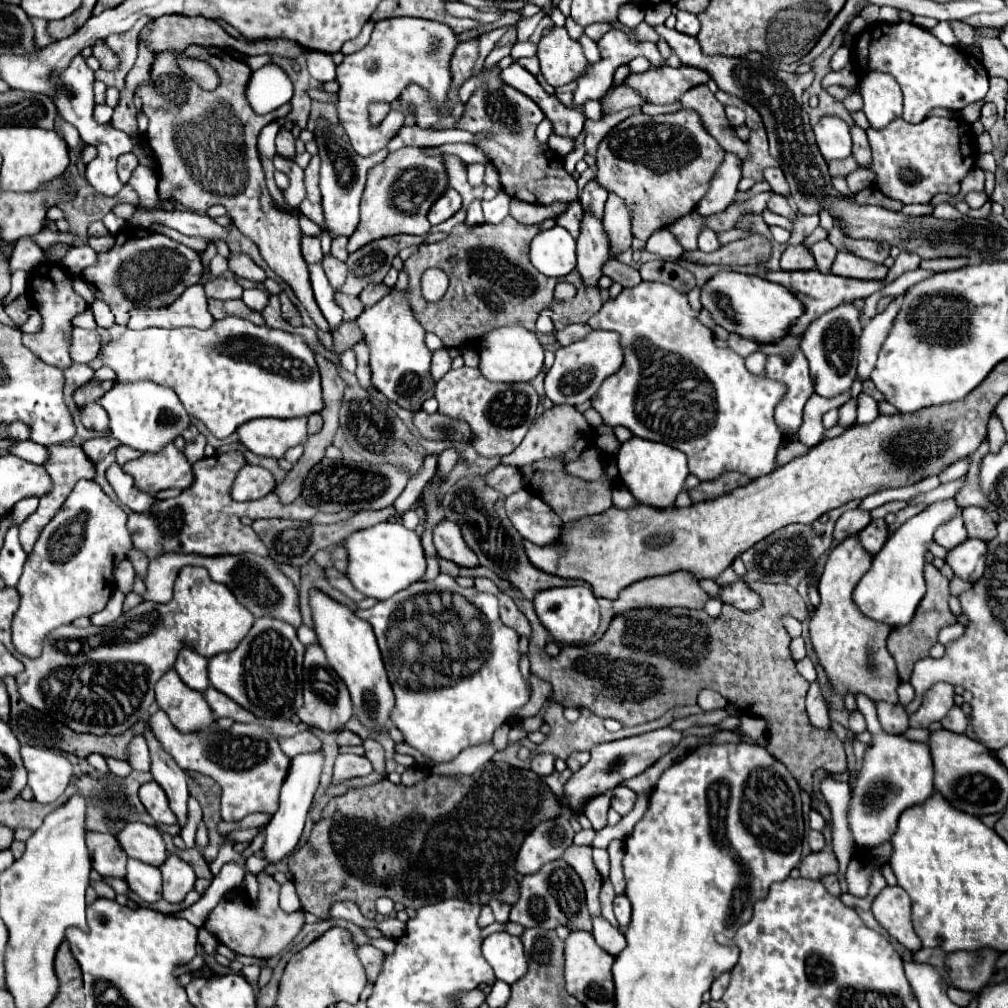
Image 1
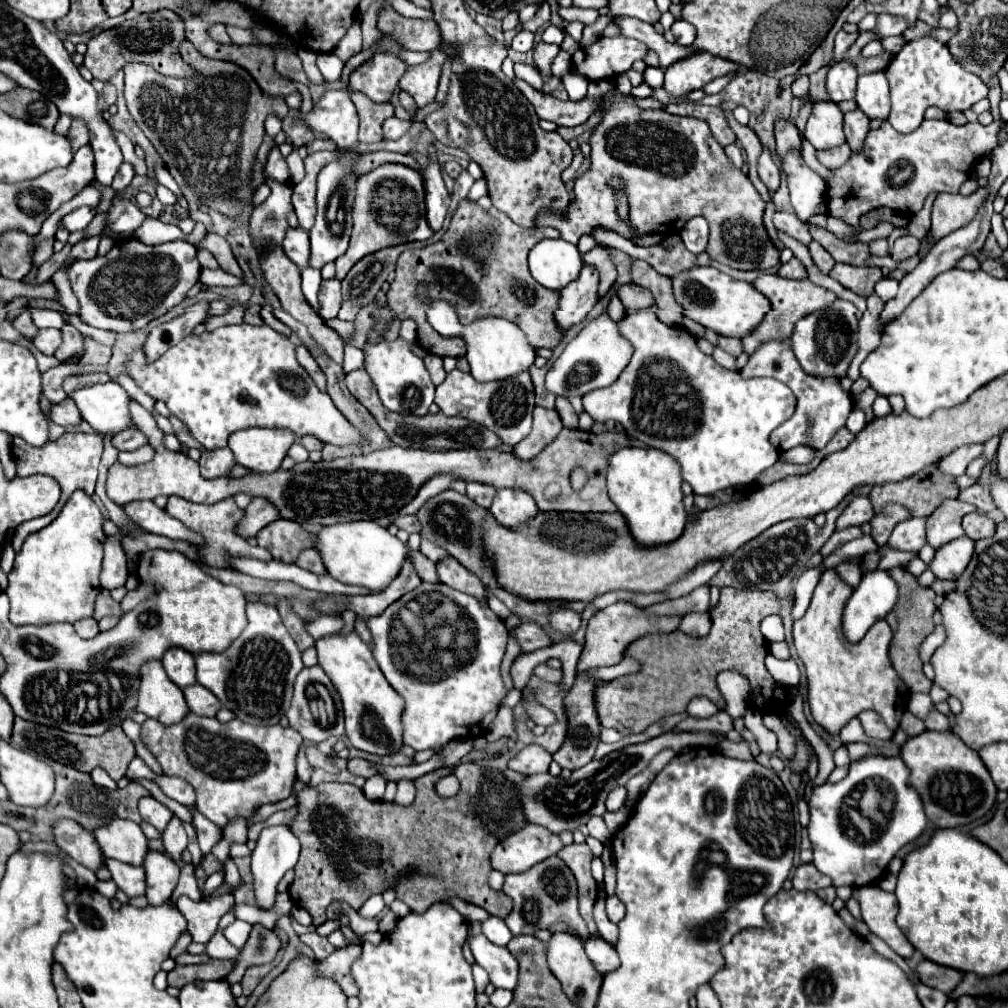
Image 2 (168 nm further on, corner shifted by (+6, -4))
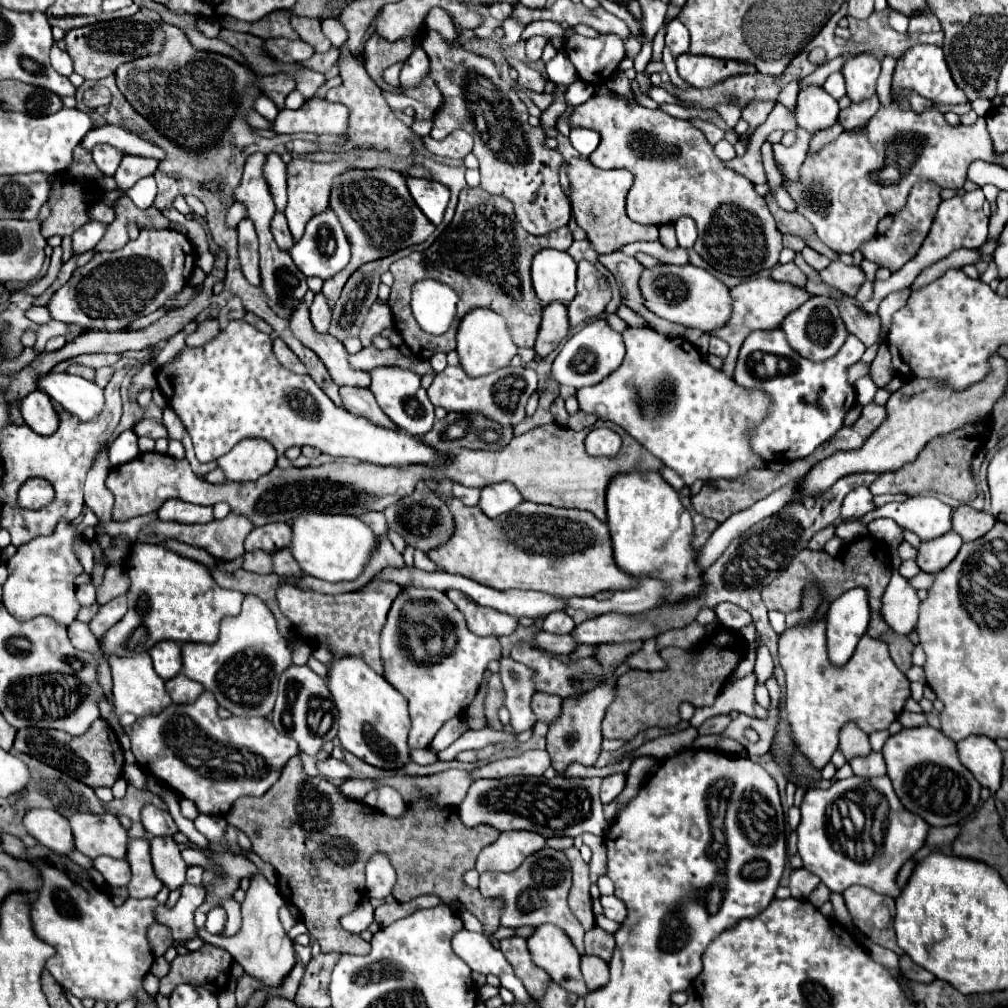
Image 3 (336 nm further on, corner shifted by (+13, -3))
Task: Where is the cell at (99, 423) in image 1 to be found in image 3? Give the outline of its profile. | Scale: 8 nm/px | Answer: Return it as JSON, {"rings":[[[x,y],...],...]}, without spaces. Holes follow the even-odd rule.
{"rings":[[[37,389],[21,399],[19,409],[25,423],[39,435],[51,435],[59,425],[57,411],[53,409],[51,399]]]}

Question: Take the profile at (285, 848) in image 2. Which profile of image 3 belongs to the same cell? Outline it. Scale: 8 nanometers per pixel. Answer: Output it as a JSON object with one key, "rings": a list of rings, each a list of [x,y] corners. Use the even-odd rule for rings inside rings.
{"rings":[[[259,873],[257,877],[251,879],[251,885],[247,889],[247,897],[241,903],[241,915],[243,923],[237,935],[233,937],[217,937],[209,939],[207,943],[223,947],[225,951],[231,953],[231,957],[245,969],[245,973],[261,983],[261,987],[281,987],[285,977],[291,973],[291,969],[297,963],[295,957],[295,947],[285,929],[281,927],[277,909],[285,905],[283,897],[279,891]]]}

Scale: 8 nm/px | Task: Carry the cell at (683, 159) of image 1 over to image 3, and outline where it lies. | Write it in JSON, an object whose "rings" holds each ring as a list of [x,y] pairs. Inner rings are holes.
{"rings":[[[597,87],[595,95],[587,103],[575,107],[571,115],[571,127],[587,127],[601,133],[601,143],[589,157],[595,167],[623,167],[633,171],[635,183],[627,197],[627,215],[633,221],[643,225],[667,225],[683,215],[693,217],[699,229],[695,251],[713,269],[733,277],[751,277],[761,273],[763,269],[773,269],[779,263],[779,253],[783,249],[781,233],[775,227],[773,215],[767,209],[765,199],[757,195],[751,181],[745,181],[745,177],[723,167],[721,159],[713,153],[709,141],[705,141],[701,129],[697,129],[689,121],[675,119],[659,109],[647,109],[643,105],[625,105],[625,101],[609,97],[607,87]]]}

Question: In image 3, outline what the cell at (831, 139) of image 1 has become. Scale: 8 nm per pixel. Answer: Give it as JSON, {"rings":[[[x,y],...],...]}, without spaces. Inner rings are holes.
{"rings":[[[803,87],[797,97],[797,125],[807,129],[811,135],[827,129],[837,121],[839,105],[823,87]]]}

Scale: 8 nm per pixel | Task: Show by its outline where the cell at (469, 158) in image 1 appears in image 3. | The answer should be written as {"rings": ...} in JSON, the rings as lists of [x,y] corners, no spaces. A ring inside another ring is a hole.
{"rings":[[[327,209],[325,213],[313,217],[307,223],[305,235],[299,239],[299,243],[291,249],[291,257],[295,261],[295,265],[299,267],[299,271],[305,277],[319,277],[323,281],[335,277],[339,271],[345,269],[345,265],[349,263],[349,241],[337,221],[337,217],[331,213],[331,209]]]}

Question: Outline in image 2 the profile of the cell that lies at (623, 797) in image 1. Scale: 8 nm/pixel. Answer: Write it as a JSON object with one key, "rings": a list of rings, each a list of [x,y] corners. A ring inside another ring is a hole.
{"rings":[[[618,786],[618,788],[614,788],[614,790],[608,794],[606,810],[608,810],[608,812],[616,812],[616,810],[620,810],[624,804],[626,804],[626,788]]]}

